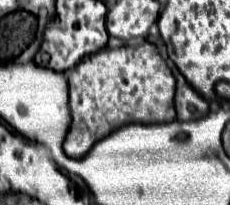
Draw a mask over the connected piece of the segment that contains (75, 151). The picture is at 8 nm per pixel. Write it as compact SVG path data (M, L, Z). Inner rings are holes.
M149 41L137 47L101 49L77 63L67 73L67 81L73 123L63 149L69 157L83 157L99 139L127 123L167 123L175 119L175 77Z

